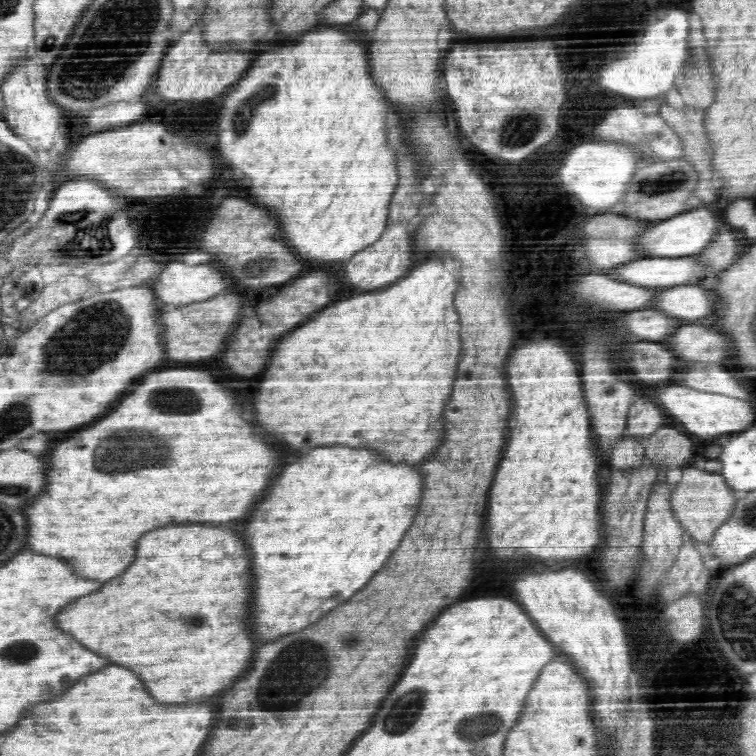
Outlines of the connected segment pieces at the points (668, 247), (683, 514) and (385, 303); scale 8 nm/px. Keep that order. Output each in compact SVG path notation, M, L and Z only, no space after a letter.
M708 208L686 211L686 214L658 222L654 228L646 228L638 238L635 238L636 247L646 256L668 256L668 258L692 256L692 254L707 248L706 246L714 240L718 226L725 224L722 220L724 220L722 214L718 216Z
M699 464L696 467L683 469L682 479L670 496L670 506L673 507L678 521L682 523L685 534L692 536L698 542L706 543L714 539L716 530L728 520L734 510L734 504L739 499L740 495L726 483L722 473L708 472Z
M430 258L422 262L420 266L412 268L412 272L388 285L388 288L374 290L374 292L364 292L354 298L342 300L336 306L330 306L322 310L322 314L316 314L312 320L302 324L286 342L282 342L282 348L278 348L278 358L274 358L274 366L266 370L264 380L260 384L258 396L254 398L254 408L256 408L256 420L262 424L262 428L268 430L270 438L276 438L280 442L286 442L292 448L304 448L312 450L316 446L332 446L332 444L346 444L346 446L382 446L382 450L390 450L394 458L410 458L410 462L420 462L426 460L430 454L441 445L442 438L445 437L444 418L442 410L451 398L452 386L456 380L456 368L462 356L462 340L460 340L460 316L456 314L454 306L454 294L458 290L460 282L452 272L448 272L442 266L442 260Z

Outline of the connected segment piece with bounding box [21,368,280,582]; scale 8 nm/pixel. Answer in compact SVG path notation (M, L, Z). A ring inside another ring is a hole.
M166 368L162 372L156 374L148 374L146 380L142 384L138 384L130 396L126 396L120 406L110 412L106 418L98 420L94 426L74 434L70 440L64 440L60 444L56 444L56 448L49 450L46 456L49 457L50 470L47 471L47 487L42 494L46 494L46 498L38 496L36 500L30 504L26 504L21 510L26 517L30 536L30 548L38 554L62 554L62 558L74 558L74 562L78 562L78 566L82 566L82 570L86 570L86 574L94 574L94 578L102 578L110 580L120 576L134 560L136 560L136 542L142 534L166 526L166 524L176 524L176 522L228 522L228 520L236 520L246 516L254 504L258 504L262 500L262 496L266 494L266 488L270 486L270 480L280 464L280 460L276 460L276 450L268 448L268 442L260 440L252 428L250 422L246 422L240 416L240 404L236 400L236 394L232 392L232 388L224 388L222 384L218 384L214 380L214 376L208 370L198 370L198 368Z

